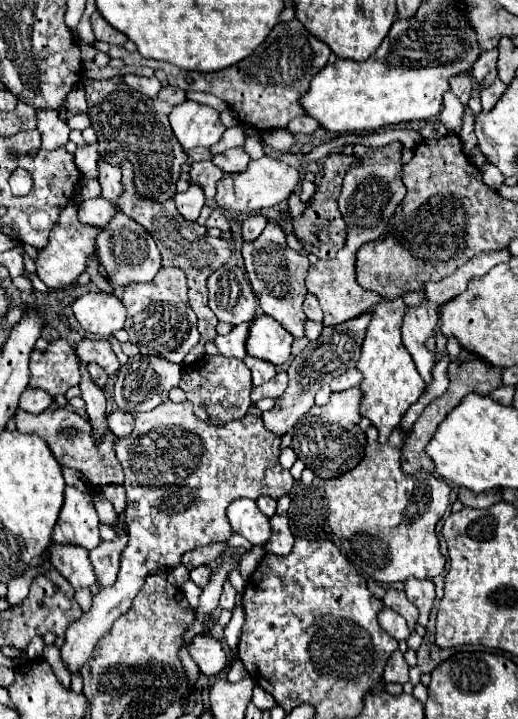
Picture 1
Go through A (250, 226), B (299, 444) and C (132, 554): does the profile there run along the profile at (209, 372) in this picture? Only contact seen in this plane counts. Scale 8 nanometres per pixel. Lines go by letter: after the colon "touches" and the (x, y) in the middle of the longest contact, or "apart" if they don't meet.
A: apart
B: apart
C: touches (211, 421)

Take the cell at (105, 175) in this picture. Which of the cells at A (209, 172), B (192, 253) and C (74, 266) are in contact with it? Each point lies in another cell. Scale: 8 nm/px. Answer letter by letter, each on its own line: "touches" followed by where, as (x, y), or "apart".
A: apart
B: touches (120, 183)
C: apart

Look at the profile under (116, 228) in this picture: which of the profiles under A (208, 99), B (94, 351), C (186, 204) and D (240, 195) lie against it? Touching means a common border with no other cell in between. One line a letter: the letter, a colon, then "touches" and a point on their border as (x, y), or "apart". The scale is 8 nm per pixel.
A: apart
B: apart
C: apart
D: apart

